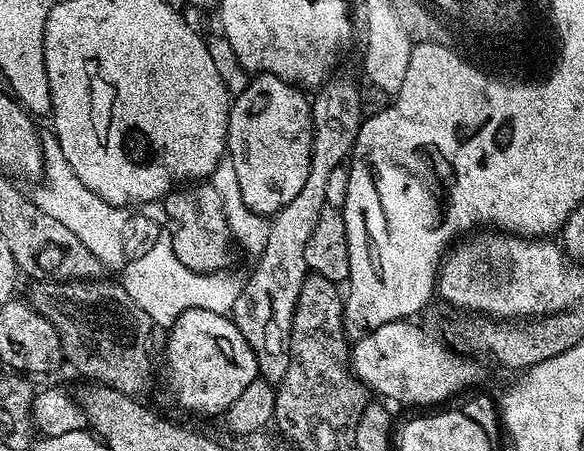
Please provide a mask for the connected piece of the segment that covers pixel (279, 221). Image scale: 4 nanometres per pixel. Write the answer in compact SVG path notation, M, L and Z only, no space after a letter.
M329 77L323 86L315 91L311 99L312 108L312 155L310 172L306 174L306 184L302 192L290 200L271 219L270 236L266 248L255 259L256 271L247 276L231 310L230 317L238 332L250 344L256 357L259 377L273 384L280 383L290 368L290 336L292 335L292 313L296 311L296 301L300 289L310 271L306 264L306 240L318 224L318 216L328 206L326 184L334 168L345 165L352 153L352 146L360 131L360 90L352 78Z

